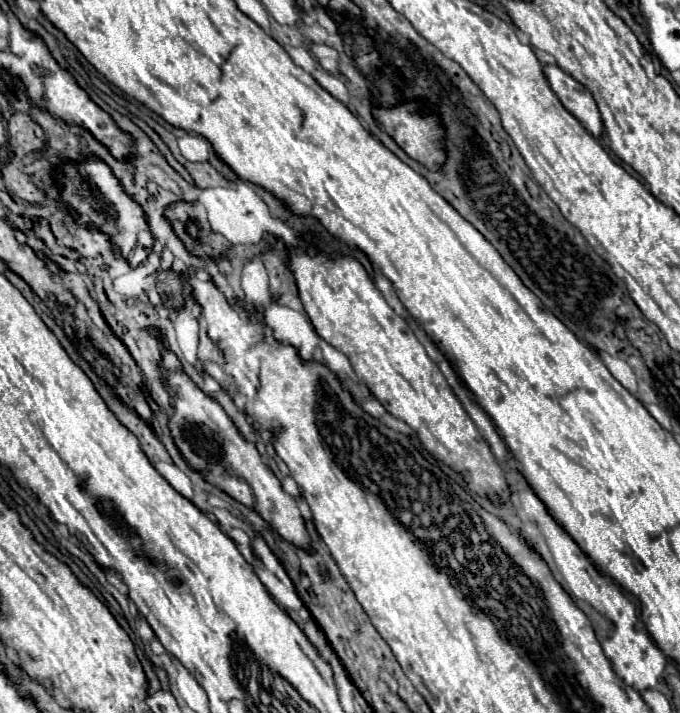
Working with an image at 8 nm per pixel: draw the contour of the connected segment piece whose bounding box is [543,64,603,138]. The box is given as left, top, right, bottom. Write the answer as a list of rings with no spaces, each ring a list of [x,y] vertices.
[[[545,64],[543,74],[551,90],[561,100],[561,104],[569,110],[569,114],[573,114],[585,126],[585,130],[589,130],[595,138],[601,136],[603,134],[601,114],[589,90],[555,64]]]

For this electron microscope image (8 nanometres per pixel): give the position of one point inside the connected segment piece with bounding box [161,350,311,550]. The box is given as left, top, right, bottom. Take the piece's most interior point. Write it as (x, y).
(209, 442)

